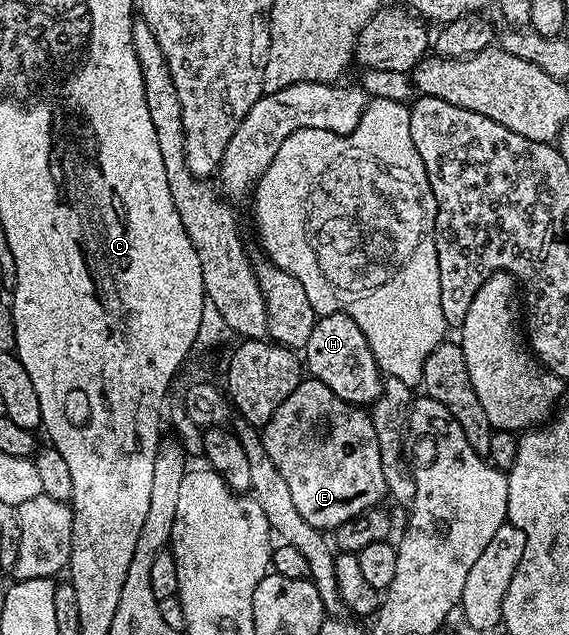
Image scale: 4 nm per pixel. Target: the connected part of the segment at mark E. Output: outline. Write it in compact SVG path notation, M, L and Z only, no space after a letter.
M302 378L291 397L287 397L287 401L275 409L271 421L265 423L263 438L271 461L275 461L275 469L279 469L283 481L287 481L291 489L291 498L300 515L322 533L332 532L359 513L381 507L386 502L389 490L387 481L383 481L383 461L379 461L379 440L375 438L372 414L335 397L335 393L331 393L331 389L327 389L327 385L319 380Z

